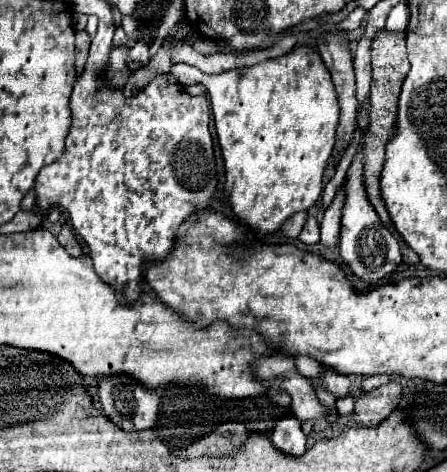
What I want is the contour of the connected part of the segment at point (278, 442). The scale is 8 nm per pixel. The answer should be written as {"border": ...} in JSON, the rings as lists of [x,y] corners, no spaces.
{"border":[[[285,414],[277,420],[275,428],[271,430],[271,442],[281,452],[287,452],[291,456],[301,456],[307,450],[307,438],[295,414]]]}

